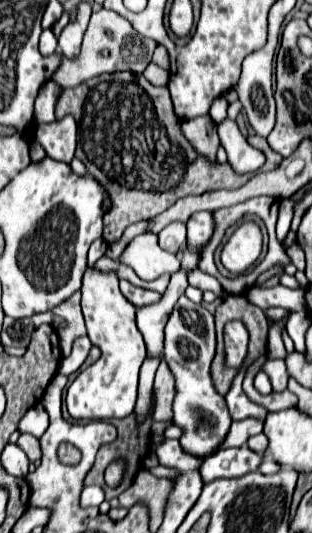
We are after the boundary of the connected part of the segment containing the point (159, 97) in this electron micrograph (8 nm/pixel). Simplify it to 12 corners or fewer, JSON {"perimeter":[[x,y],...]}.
{"perimeter":[[104,74],[60,94],[76,158],[112,200],[108,244],[224,164],[180,132],[168,88]]}

